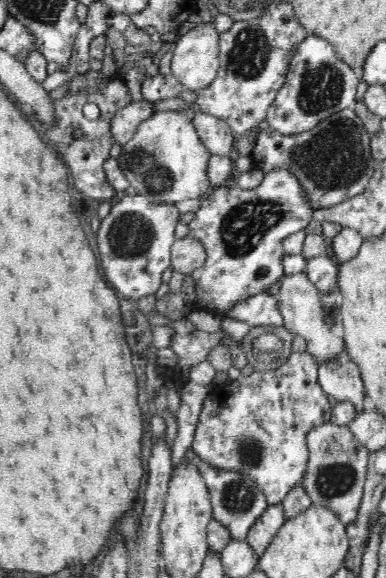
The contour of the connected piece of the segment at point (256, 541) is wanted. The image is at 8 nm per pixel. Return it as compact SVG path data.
M280 502L267 506L264 513L254 522L254 525L251 525L245 539L252 546L252 550L254 550L254 554L258 556L258 559L260 559L264 550L270 545L270 542L287 519L284 516L284 504Z

